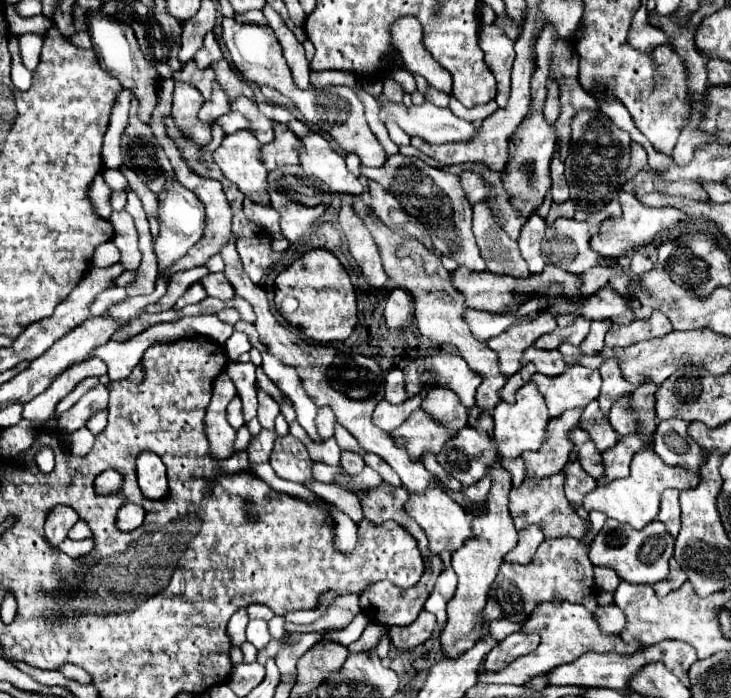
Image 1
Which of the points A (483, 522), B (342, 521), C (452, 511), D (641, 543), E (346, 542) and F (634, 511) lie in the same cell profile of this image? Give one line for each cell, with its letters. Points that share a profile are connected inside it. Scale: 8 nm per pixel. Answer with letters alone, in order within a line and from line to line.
A
B E
C
D
F

